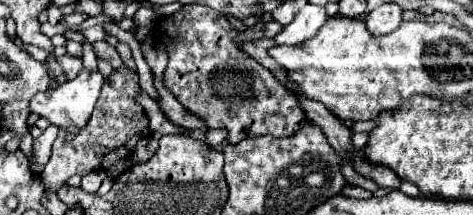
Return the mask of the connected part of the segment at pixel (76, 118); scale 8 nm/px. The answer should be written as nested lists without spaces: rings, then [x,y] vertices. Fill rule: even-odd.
[[[82,69],[76,79],[66,81],[64,85],[58,85],[58,89],[50,89],[46,93],[38,93],[30,101],[30,111],[46,117],[52,125],[56,125],[58,129],[66,131],[64,139],[74,139],[74,135],[78,135],[78,131],[82,131],[82,127],[86,127],[86,123],[90,119],[94,103],[96,103],[98,95],[100,95],[102,83],[104,83],[104,79],[102,79],[102,73],[98,69],[96,71]]]

